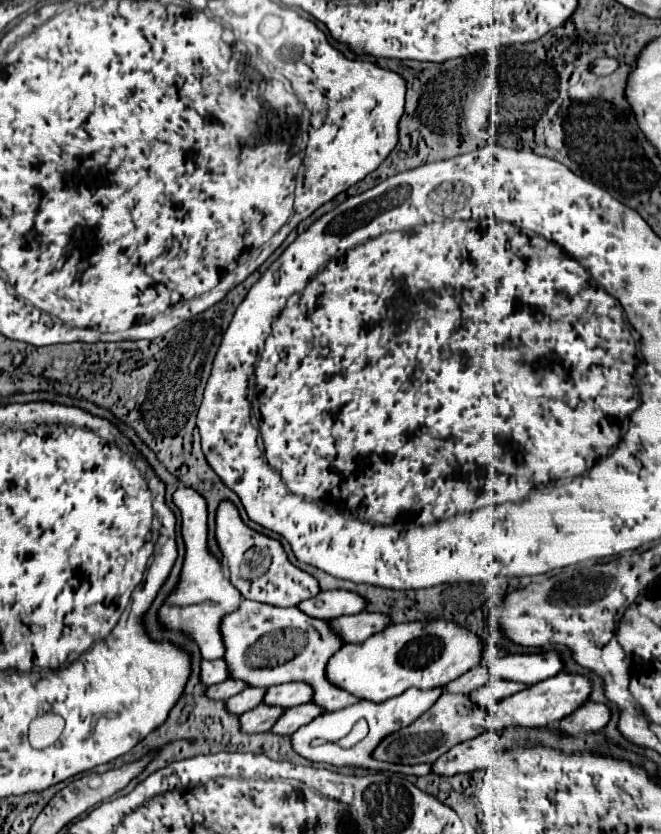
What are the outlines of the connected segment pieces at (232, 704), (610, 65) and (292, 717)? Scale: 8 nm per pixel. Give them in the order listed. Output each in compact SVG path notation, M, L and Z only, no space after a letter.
M244 688L240 694L226 700L226 710L234 716L244 714L246 710L252 710L260 704L260 698L264 698L264 690L260 688Z
M596 58L592 62L592 72L596 76L608 76L616 70L616 66L618 66L618 62L614 58Z
M312 702L304 704L304 706L294 706L282 712L282 716L278 718L278 722L272 726L274 734L282 734L282 736L292 736L292 732L296 732L300 726L312 722L316 716L320 716L320 706L314 706Z

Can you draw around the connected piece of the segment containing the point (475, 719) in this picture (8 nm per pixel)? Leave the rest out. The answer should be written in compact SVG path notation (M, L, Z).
M442 694L416 722L384 736L384 740L376 746L372 756L376 760L394 764L432 764L452 746L476 738L478 734L490 728L492 716L486 710L480 710L480 706L474 706L466 694Z

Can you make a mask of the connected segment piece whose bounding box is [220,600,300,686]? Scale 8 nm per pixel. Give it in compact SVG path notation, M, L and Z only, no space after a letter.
M242 600L240 606L226 614L220 622L220 634L224 638L224 662L228 666L228 676L234 680L242 680L248 686L262 686L262 670L258 668L248 668L246 664L246 650L248 646L252 646L262 634L268 634L270 628L286 628L286 620L288 620L288 612L300 612L296 608L280 608L280 606L270 606L270 604L262 604L262 602L252 602L252 600Z

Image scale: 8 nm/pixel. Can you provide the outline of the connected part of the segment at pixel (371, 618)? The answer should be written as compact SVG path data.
M358 612L352 616L340 616L332 618L328 622L332 626L332 632L340 636L344 644L362 644L364 640L370 638L370 634L376 634L384 630L390 622L382 614L372 614L372 612Z

